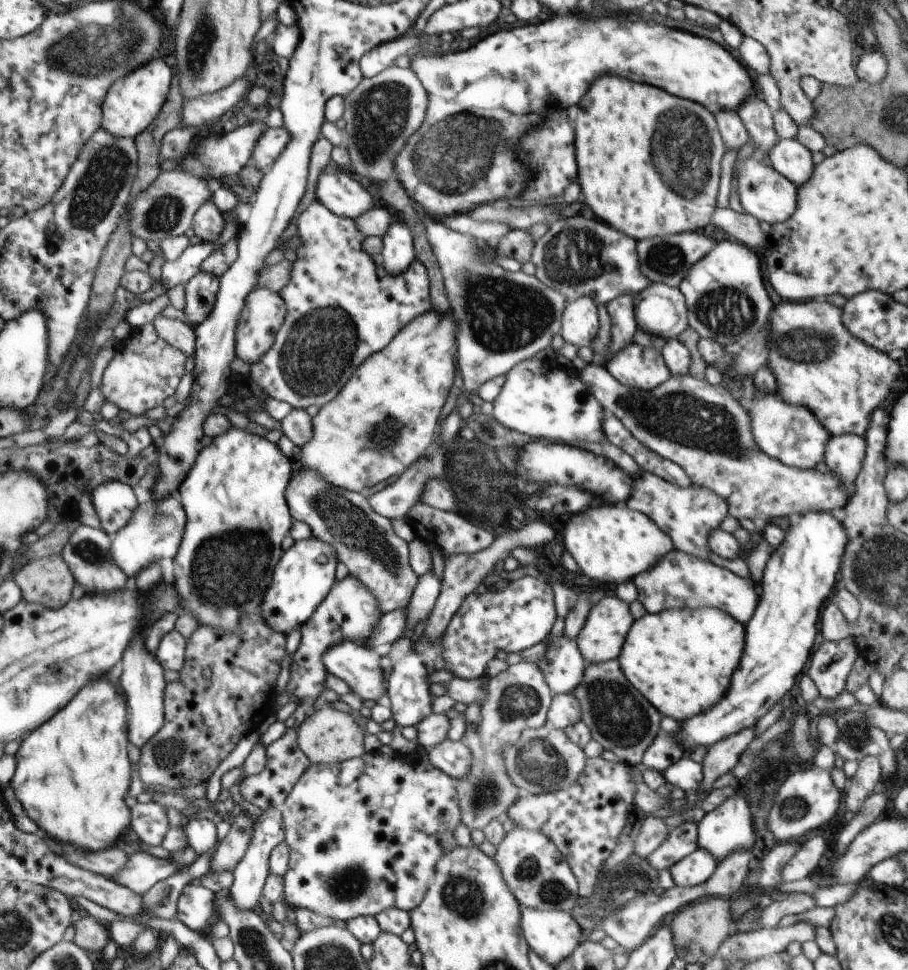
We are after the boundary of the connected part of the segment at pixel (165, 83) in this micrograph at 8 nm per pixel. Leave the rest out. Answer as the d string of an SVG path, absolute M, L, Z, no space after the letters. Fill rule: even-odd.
M157 55L150 62L132 70L129 75L112 82L112 86L108 88L104 97L101 127L118 138L135 138L142 131L148 130L152 126L153 120L160 114L162 104L166 102L166 96L168 96L170 84L172 84L172 76L174 76L174 72Z

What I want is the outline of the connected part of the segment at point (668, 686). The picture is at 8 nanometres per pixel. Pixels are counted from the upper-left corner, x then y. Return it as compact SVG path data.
M668 609L635 620L617 660L632 686L663 717L684 722L724 698L742 650L744 625L722 609Z

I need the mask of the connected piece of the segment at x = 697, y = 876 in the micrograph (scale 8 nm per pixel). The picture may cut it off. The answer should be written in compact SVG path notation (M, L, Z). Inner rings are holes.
M700 848L691 852L669 868L674 884L679 887L693 887L704 884L717 867L717 860L706 850Z

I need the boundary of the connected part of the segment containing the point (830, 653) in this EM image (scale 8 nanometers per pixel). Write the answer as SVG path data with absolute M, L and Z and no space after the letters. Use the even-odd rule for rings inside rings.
M853 638L823 641L810 657L807 675L814 681L822 698L834 700L845 690L848 675L860 656Z

